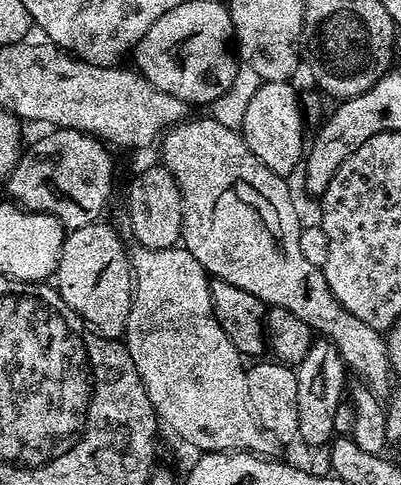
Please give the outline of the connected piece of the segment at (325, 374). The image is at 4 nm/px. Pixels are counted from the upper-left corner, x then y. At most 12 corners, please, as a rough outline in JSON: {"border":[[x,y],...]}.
{"border":[[314,340],[296,366],[297,437],[315,447],[334,436],[346,392],[345,360]]}

